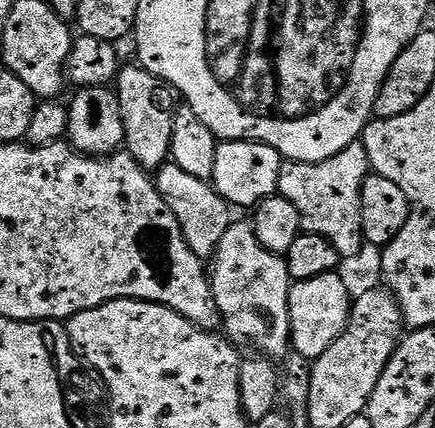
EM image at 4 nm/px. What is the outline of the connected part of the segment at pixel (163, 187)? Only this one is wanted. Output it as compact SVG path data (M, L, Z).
M170 161L164 163L158 171L154 172L153 178L156 189L169 205L173 217L177 217L189 249L193 249L193 253L197 253L197 257L201 260L214 260L217 249L221 245L221 237L225 237L225 229L229 229L233 222L231 204L225 202L215 192L214 186L208 180L192 177L176 163Z

